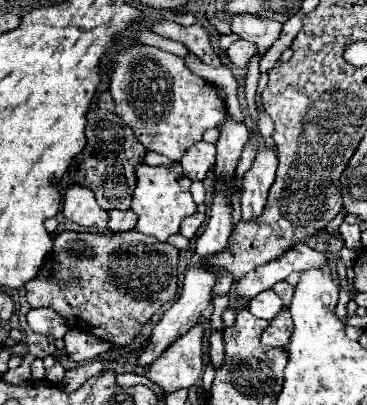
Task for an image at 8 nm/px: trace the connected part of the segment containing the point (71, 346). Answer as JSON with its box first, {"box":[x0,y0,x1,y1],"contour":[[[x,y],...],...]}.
{"box":[63,329,111,363],"contour":[[[71,329],[63,339],[65,339],[67,357],[71,361],[75,361],[75,363],[99,359],[99,357],[103,357],[105,353],[111,351],[111,343],[109,341],[103,341],[103,339],[95,337],[93,333],[87,333],[87,331]]]}

